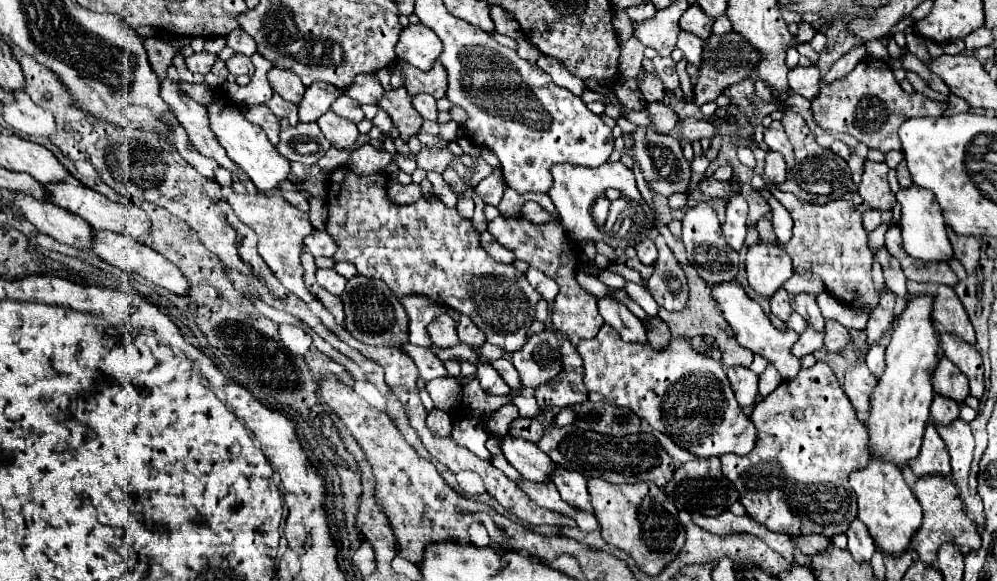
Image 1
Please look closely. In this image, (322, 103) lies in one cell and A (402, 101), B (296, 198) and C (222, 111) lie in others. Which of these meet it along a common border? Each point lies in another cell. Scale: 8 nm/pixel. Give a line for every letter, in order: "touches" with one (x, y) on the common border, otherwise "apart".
A: apart
B: apart
C: apart

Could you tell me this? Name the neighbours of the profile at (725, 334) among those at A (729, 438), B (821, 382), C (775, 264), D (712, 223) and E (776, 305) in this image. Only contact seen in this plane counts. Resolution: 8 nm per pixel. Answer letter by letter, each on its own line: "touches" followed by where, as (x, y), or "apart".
A: touches (681, 336)
B: apart
C: apart
D: touches (692, 266)
E: apart

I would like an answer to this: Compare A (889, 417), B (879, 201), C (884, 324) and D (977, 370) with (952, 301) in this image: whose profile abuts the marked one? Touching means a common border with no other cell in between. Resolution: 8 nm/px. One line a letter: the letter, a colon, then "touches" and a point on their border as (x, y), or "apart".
A: touches (931, 317)
B: apart
C: apart
D: touches (958, 336)

